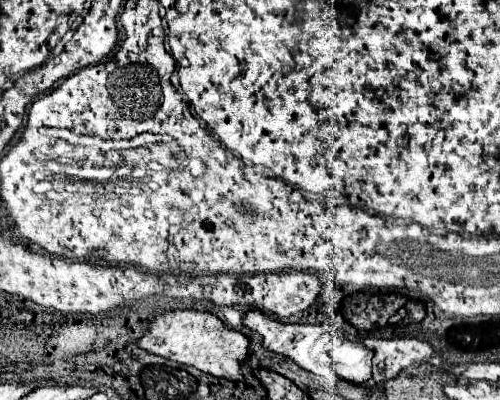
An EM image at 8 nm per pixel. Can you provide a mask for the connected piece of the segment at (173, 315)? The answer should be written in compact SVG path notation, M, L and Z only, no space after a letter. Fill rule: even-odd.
M169 311L157 315L145 337L139 341L141 349L155 353L159 357L191 365L207 375L213 377L223 377L229 381L245 381L243 377L243 363L249 359L249 339L233 329L227 329L219 317L213 313L203 313L203 311Z

